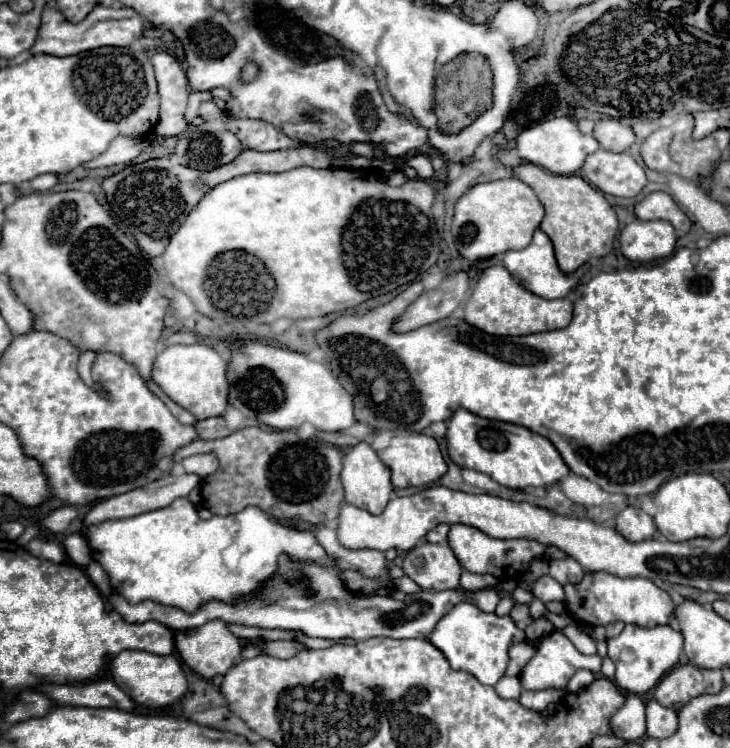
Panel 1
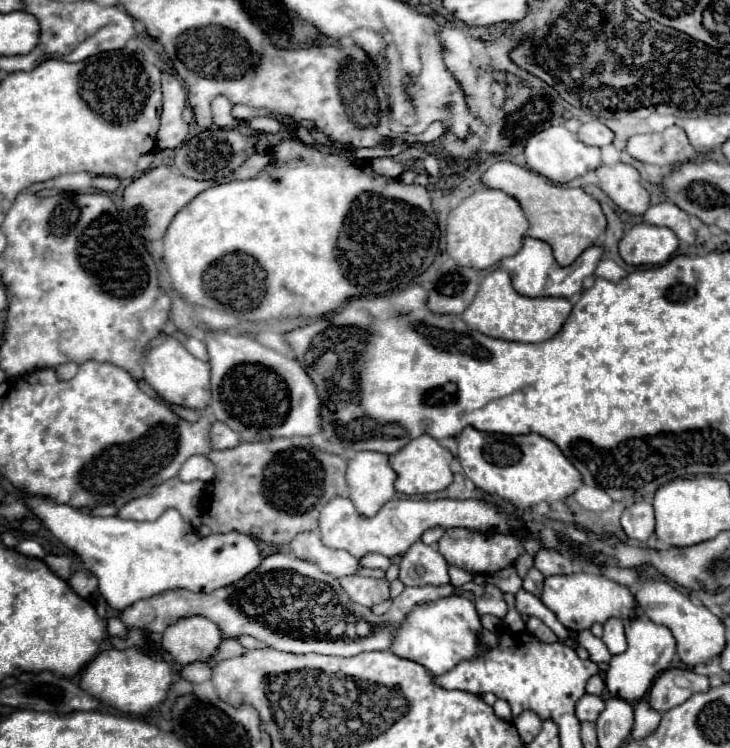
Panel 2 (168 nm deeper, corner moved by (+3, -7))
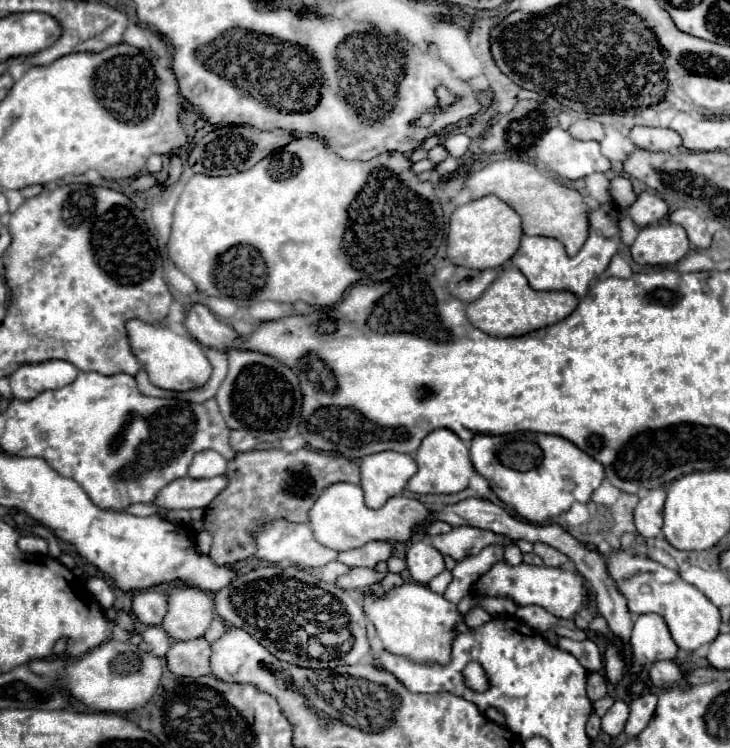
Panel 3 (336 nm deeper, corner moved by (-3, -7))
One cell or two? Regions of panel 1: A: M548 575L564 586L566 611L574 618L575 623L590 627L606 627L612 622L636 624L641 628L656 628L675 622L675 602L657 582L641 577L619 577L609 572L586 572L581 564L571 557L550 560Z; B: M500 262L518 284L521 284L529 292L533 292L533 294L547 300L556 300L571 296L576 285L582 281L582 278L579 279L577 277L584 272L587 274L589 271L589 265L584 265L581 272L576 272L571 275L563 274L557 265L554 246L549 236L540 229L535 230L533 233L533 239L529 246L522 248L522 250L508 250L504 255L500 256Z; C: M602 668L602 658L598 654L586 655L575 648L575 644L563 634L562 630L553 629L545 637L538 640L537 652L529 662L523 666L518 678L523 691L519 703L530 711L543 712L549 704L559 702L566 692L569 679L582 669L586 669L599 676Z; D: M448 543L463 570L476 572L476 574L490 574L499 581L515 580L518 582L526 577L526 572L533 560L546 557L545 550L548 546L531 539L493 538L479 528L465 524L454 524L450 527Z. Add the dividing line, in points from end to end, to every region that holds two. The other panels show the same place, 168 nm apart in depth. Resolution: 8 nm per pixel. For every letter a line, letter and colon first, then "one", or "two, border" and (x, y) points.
A: two, border (586, 572), (576, 583), (567, 583), (564, 586)
B: one
C: two, border (523, 689), (539, 690), (545, 687), (556, 687), (564, 692)
D: one

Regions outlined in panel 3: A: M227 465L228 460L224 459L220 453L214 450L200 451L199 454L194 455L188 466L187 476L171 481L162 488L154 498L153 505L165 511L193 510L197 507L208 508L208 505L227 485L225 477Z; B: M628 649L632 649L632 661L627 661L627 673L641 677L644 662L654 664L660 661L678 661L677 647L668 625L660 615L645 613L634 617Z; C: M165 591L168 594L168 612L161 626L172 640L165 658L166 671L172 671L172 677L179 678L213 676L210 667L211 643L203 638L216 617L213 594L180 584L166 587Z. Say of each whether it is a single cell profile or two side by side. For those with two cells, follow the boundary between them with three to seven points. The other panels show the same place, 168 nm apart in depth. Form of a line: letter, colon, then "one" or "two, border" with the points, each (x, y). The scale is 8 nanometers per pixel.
A: two, border (224, 475), (220, 474), (209, 478), (186, 476)
B: one
C: two, border (202, 638), (187, 641), (172, 641)

